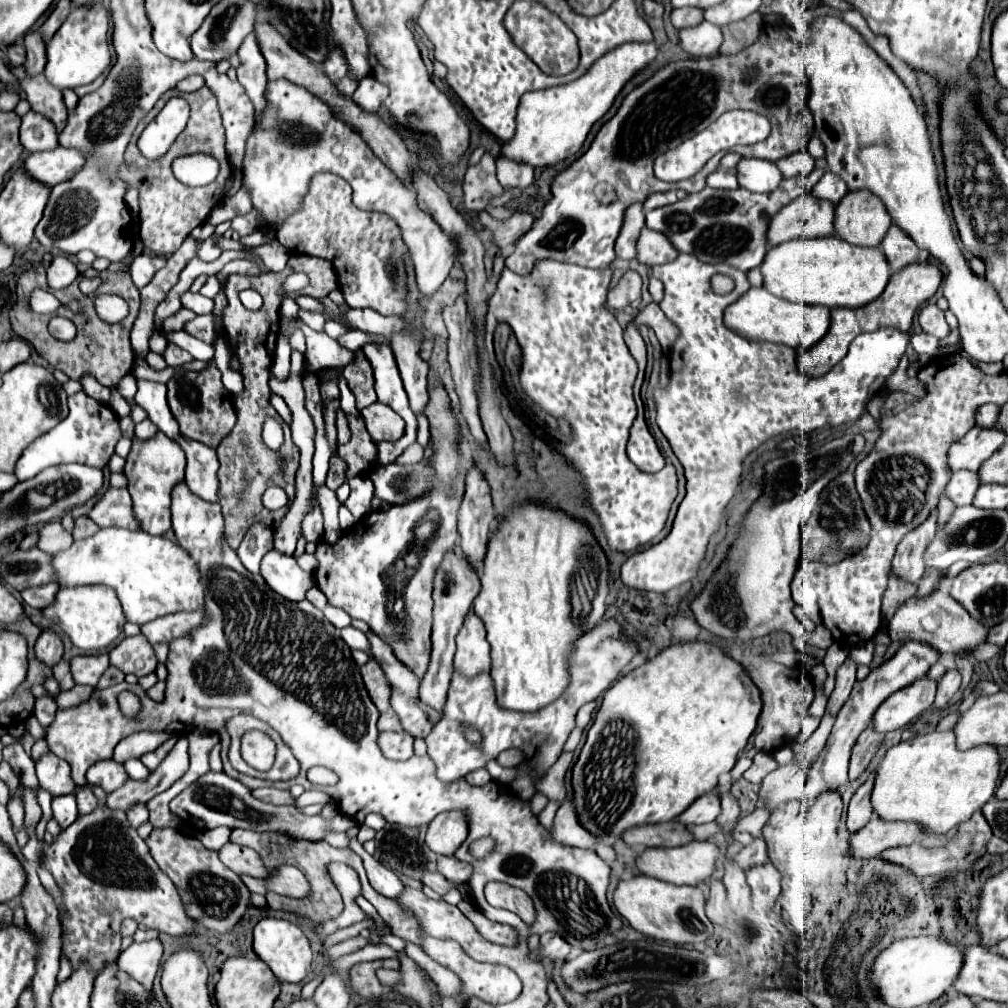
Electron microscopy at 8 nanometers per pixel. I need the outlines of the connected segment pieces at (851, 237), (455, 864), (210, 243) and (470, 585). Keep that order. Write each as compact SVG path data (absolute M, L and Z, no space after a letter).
M867 189L849 191L835 207L835 233L853 245L875 247L891 227L891 215Z
M439 857L437 859L437 871L441 875L445 875L445 879L453 885L461 885L461 883L467 883L469 881L469 875L471 875L471 867L469 863L463 863L455 857Z
M213 235L213 237L209 237L207 241L203 241L201 243L201 249L199 249L199 253L197 253L197 257L201 259L201 261L215 261L219 255L221 255L221 249L217 249L217 245L215 245L215 239L217 239L217 235Z
M455 551L453 555L445 555L445 563L441 563L441 567L437 569L435 589L433 589L435 609L433 609L433 651L431 651L431 663L429 663L429 669L425 673L423 683L419 685L421 701L425 705L429 705L431 709L435 709L437 713L443 713L445 701L447 701L447 693L449 693L449 687L451 687L455 635L459 633L459 629L461 629L461 625L465 621L465 613L473 605L473 599L475 599L479 589L481 589L479 577L473 575L473 571L469 571L469 567L465 567L465 557L461 555L461 551Z

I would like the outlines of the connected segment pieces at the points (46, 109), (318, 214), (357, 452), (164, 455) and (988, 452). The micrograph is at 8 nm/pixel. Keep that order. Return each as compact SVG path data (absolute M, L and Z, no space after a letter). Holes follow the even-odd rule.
M35 75L33 79L25 77L21 81L21 89L25 91L31 109L47 117L55 125L57 133L61 133L63 127L67 125L67 109L65 109L61 91L57 91L55 87L49 87L49 83L41 79L41 75Z
M321 173L311 183L311 191L305 197L305 207L277 231L277 239L281 245L287 247L289 253L307 253L313 257L329 259L337 271L339 289L345 295L345 301L353 309L375 309L381 315L401 315L405 311L405 267L403 267L403 255L407 251L407 245L401 239L401 231L393 219L387 219L387 215L375 213L375 211L361 211L351 201L351 187L343 179L337 179L337 175Z
M339 407L337 410L337 441L339 441L339 457L347 463L347 479L367 475L375 467L379 467L377 461L377 445L367 433L363 415L347 415ZM349 421L349 425L347 425ZM351 427L351 431L349 431ZM347 443L347 445L343 445Z
M157 433L147 441L133 441L133 447L127 455L127 463L123 469L129 481L129 493L133 499L133 515L139 527L149 535L165 535L171 529L171 513L169 513L169 495L171 489L183 481L185 475L185 453L173 439Z
M973 427L961 441L953 443L949 449L949 467L953 471L959 469L979 469L985 459L989 459L1003 443L1005 431L997 427L981 429Z

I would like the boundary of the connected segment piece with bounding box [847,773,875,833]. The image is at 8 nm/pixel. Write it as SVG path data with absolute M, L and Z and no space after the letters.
M875 773L869 775L869 779L855 791L855 795L851 797L849 803L849 811L847 811L847 829L851 833L859 831L861 827L865 827L869 823L869 819L873 817L873 805L871 805L871 789L873 789L873 781L875 781Z

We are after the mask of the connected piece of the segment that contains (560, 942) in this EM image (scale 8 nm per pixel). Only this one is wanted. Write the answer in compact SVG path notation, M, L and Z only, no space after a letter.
M543 935L541 937L541 947L539 947L539 953L541 959L547 957L547 959L553 959L553 961L559 961L559 959L565 959L569 955L571 947L565 943L565 939L561 939L559 935Z

